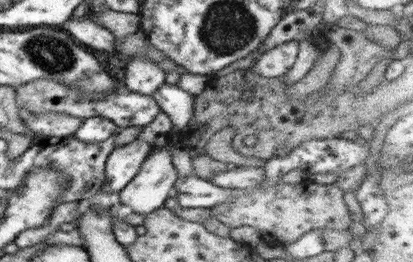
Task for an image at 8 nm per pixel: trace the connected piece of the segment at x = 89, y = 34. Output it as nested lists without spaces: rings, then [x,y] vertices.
[[[70,18],[65,23],[62,23],[62,28],[67,30],[70,36],[82,42],[83,45],[88,44],[92,50],[104,51],[108,52],[108,54],[118,53],[115,45],[118,38],[107,28],[90,18]]]

